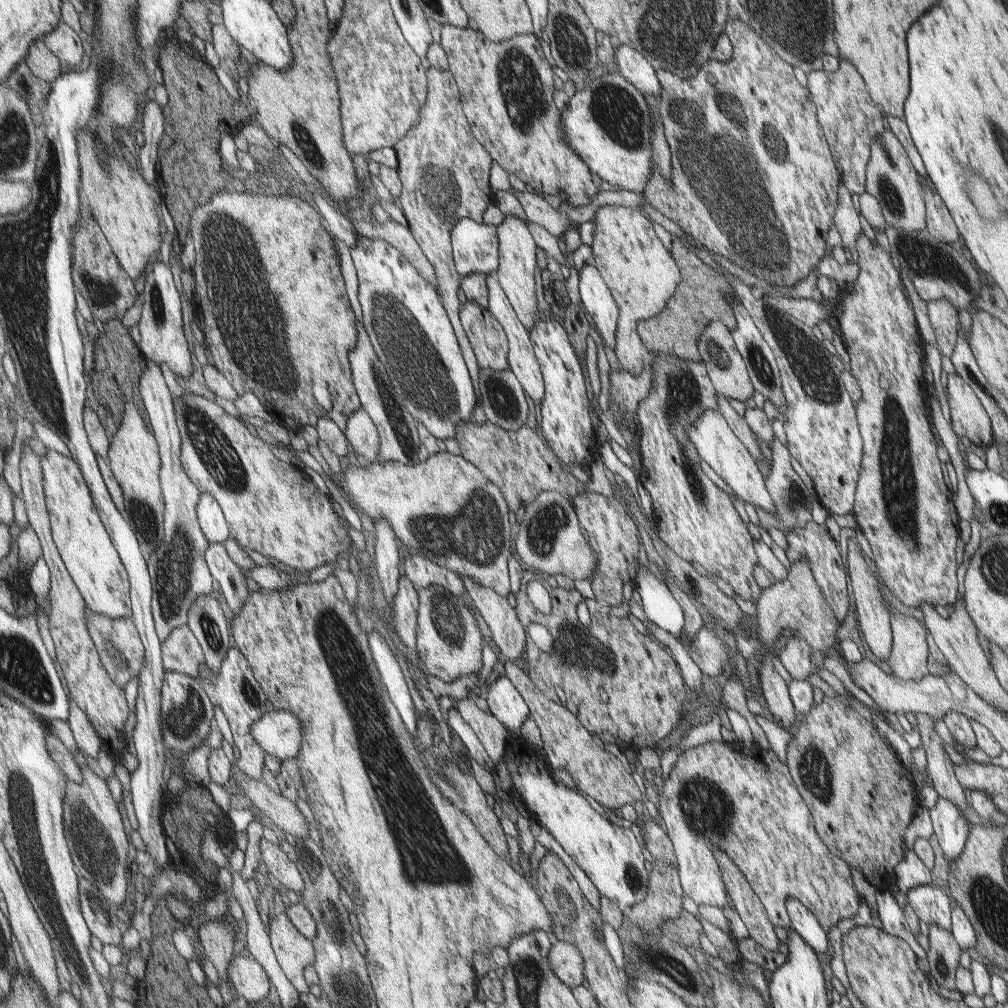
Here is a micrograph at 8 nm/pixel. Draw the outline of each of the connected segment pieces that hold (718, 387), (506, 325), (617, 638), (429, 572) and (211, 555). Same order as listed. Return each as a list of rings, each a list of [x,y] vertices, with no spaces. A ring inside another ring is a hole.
[[[711,322],[706,330],[705,336],[717,336],[715,346],[721,346],[727,354],[727,366],[721,368],[715,362],[707,362],[705,354],[701,354],[701,361],[713,388],[717,395],[724,396],[726,399],[739,400],[745,402],[751,396],[751,382],[745,366],[741,362],[741,356],[731,342],[731,336],[727,332],[727,327],[722,322]]]
[[[485,274],[485,282],[488,294],[488,309],[491,316],[495,317],[495,320],[499,322],[503,332],[506,336],[506,360],[508,368],[515,375],[515,378],[519,381],[523,392],[527,398],[531,398],[534,403],[539,403],[544,395],[544,386],[542,383],[542,376],[533,352],[533,346],[529,340],[528,330],[519,322],[509,300],[505,296],[495,274]]]
[[[533,569],[525,570],[521,574],[519,592],[515,596],[515,614],[519,622],[527,628],[529,623],[545,626],[547,632],[553,638],[553,652],[542,653],[537,649],[529,635],[525,637],[525,664],[532,683],[549,699],[563,705],[586,731],[597,738],[601,744],[615,744],[621,751],[631,750],[637,754],[638,748],[653,748],[655,742],[659,742],[665,736],[669,737],[671,728],[679,720],[681,704],[685,708],[685,688],[679,676],[679,670],[671,656],[655,644],[649,636],[639,634],[628,617],[617,618],[613,613],[607,612],[607,607],[598,603],[595,599],[583,598],[575,589],[565,592],[559,586],[549,586],[544,581],[544,575]],[[539,581],[551,599],[551,612],[541,614],[534,607],[525,588],[528,582]],[[579,602],[587,606],[591,624],[584,628],[577,620],[576,607]]]
[[[410,552],[410,556],[403,560],[403,574],[413,583],[416,589],[440,586],[460,602],[465,592],[462,579],[454,572],[437,566],[431,560],[427,560],[419,554]]]
[[[210,544],[205,558],[217,583],[216,593],[223,605],[236,616],[250,595],[245,572],[233,562],[224,544]]]

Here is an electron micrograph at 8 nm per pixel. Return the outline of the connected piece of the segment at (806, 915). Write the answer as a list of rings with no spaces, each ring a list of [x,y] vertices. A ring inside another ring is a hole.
[[[793,897],[786,899],[784,907],[787,908],[787,916],[790,920],[789,928],[797,932],[803,942],[811,946],[815,952],[825,952],[829,935],[823,930],[813,912]]]

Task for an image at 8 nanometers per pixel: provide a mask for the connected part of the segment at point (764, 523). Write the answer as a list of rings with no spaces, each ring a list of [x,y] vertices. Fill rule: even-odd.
[[[774,438],[770,451],[771,468],[769,468],[769,473],[764,479],[767,494],[769,494],[769,498],[771,498],[773,504],[775,504],[775,514],[769,514],[769,512],[765,512],[765,510],[761,510],[761,508],[757,508],[757,506],[754,507],[754,510],[761,529],[767,533],[768,529],[775,528],[785,536],[789,530],[799,529],[802,531],[808,522],[811,521],[811,498],[807,494],[805,484],[803,484],[801,478],[799,478],[793,471],[793,468],[791,468],[790,454],[787,452],[787,448],[783,446],[777,438]]]

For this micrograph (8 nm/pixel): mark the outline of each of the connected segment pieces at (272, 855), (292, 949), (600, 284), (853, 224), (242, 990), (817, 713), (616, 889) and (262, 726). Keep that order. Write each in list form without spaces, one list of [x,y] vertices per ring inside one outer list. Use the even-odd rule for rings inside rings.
[[[265,838],[260,839],[259,849],[269,875],[301,896],[305,890],[305,881],[296,859],[292,858],[281,845],[272,844]]]
[[[286,911],[269,921],[269,940],[279,966],[285,976],[293,982],[301,994],[307,994],[309,987],[303,977],[303,969],[316,963],[314,941],[309,940],[291,922]]]
[[[590,261],[583,263],[577,280],[579,300],[583,304],[581,307],[591,316],[593,326],[603,340],[602,344],[614,348],[618,310],[609,288]]]
[[[843,184],[837,186],[837,202],[838,213],[835,214],[835,228],[841,238],[841,246],[850,248],[854,246],[856,238],[861,233],[858,218],[860,213],[853,207],[851,193]]]
[[[236,954],[227,970],[229,980],[236,992],[247,1003],[259,1002],[260,1000],[273,997],[273,984],[270,976],[260,962],[253,956]]]
[[[823,695],[821,702],[813,705],[798,725],[787,743],[785,762],[795,786],[803,790],[803,798],[807,798],[807,806],[811,806],[810,813],[815,814],[818,837],[827,842],[831,854],[857,868],[875,889],[893,887],[896,884],[893,866],[901,862],[903,830],[909,828],[919,806],[919,798],[913,798],[911,776],[901,768],[903,764],[897,762],[894,752],[875,728],[858,712],[853,712],[843,699]]]
[[[509,735],[505,741],[505,754],[495,764],[495,767],[507,768],[513,791],[521,798],[530,816],[565,850],[600,896],[614,902],[622,912],[626,913],[635,904],[647,900],[652,859],[648,856],[643,837],[635,838],[635,834],[621,826],[608,811],[599,810],[587,794],[571,790],[571,786],[564,786],[559,778],[553,778],[551,762],[539,758],[545,754],[534,747],[520,735]]]
[[[289,710],[267,712],[251,730],[253,738],[265,752],[282,763],[298,758],[303,740],[303,724]]]

